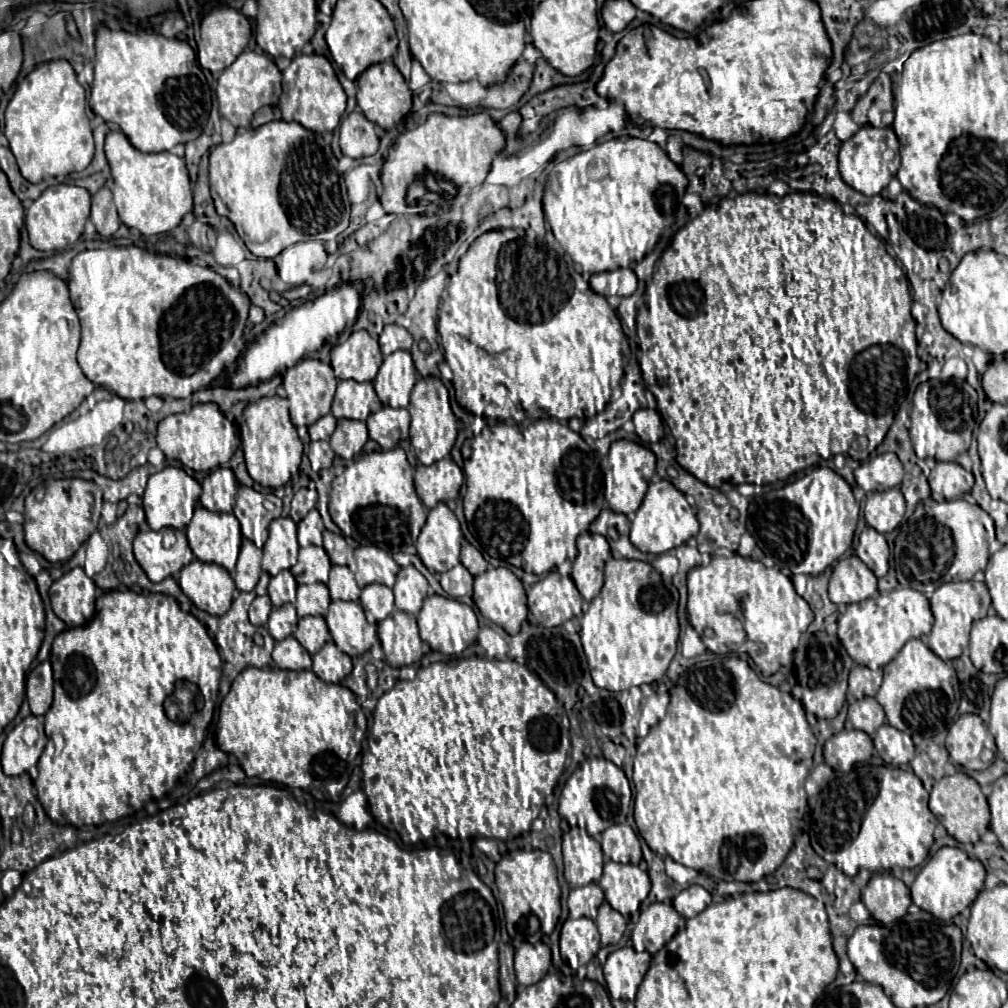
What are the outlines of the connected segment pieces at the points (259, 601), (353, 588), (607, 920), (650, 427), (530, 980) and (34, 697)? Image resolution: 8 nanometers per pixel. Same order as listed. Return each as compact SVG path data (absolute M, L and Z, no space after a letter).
M256 596L256 600L250 606L250 622L254 626L266 626L270 612L272 612L270 598L268 596Z
M332 566L328 590L330 590L332 600L354 600L356 602L360 598L360 588L356 584L354 574L348 570L348 566Z
M604 902L600 906L598 918L596 918L601 946L618 944L626 930L626 924L626 919L622 914L618 914L616 910L612 910L612 906L608 906L608 902Z
M650 408L638 410L632 420L636 426L636 434L640 436L642 442L654 444L664 436L664 424L662 424L662 418L656 410L650 410Z
M522 944L514 954L516 980L522 986L532 986L546 976L552 964L552 954L546 944Z
M50 662L38 664L26 678L26 696L30 702L30 710L34 716L42 716L48 712L52 704L52 666Z

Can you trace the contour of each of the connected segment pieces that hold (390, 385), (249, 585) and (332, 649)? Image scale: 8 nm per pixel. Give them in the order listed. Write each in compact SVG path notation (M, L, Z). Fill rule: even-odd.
M398 350L384 358L380 372L374 380L374 390L384 406L406 408L414 382L416 368L410 352Z
M242 540L238 564L236 564L236 570L232 574L238 590L242 590L242 592L254 590L254 586L258 584L260 574L262 574L260 562L262 562L262 550L256 548L252 540Z
M326 642L320 652L312 656L314 674L324 682L342 682L352 672L352 658L336 648L334 642Z

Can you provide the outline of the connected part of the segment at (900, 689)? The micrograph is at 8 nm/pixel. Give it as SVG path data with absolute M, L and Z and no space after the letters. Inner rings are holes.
M908 640L898 656L884 666L884 680L876 700L882 704L890 726L910 734L912 738L932 738L946 732L956 720L958 704L950 678L952 668L944 660L936 658L922 640Z

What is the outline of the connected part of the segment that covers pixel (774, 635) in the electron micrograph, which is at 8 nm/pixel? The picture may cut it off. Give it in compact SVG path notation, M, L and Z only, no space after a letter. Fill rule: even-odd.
M738 554L728 556L728 558L724 558L724 556L714 556L708 566L696 566L696 568L692 568L692 570L688 572L688 620L690 620L692 628L700 634L700 638L704 640L705 646L708 646L708 650L714 652L714 654L744 654L744 652L746 652L746 654L754 660L754 664L760 668L762 676L772 676L772 674L776 674L782 666L786 666L786 664L792 662L792 654L794 654L794 650L796 650L796 646L798 646L798 642L800 642L800 636L802 636L802 632L806 632L806 628L808 628L808 624L812 622L812 618L814 618L814 614L812 614L808 602L806 602L802 596L796 594L790 578L784 576L782 572L774 570L774 568L766 568L762 562L756 562L756 560L752 560L752 558L742 558L742 556L738 556ZM706 629L710 630L709 633L711 633L711 635L713 632L714 636L706 638L706 636L704 636L704 630Z

